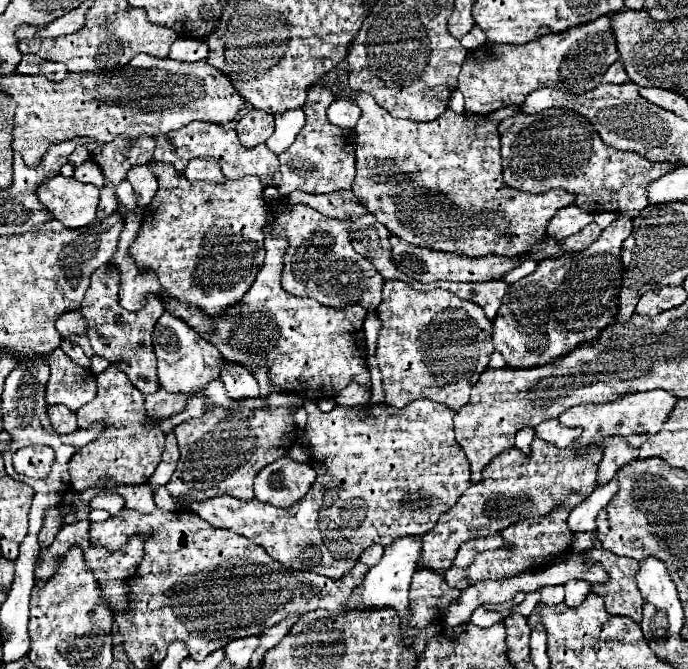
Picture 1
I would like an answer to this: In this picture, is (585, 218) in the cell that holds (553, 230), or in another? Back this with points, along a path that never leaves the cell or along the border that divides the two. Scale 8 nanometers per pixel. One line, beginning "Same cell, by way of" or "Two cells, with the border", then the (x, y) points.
Same cell, by way of (568, 221)

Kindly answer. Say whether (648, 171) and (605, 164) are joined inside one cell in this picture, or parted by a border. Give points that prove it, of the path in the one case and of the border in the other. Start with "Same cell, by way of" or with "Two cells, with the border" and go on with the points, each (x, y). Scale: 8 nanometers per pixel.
Same cell, by way of (627, 162)

